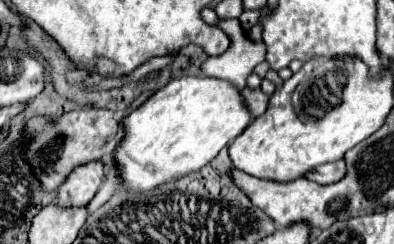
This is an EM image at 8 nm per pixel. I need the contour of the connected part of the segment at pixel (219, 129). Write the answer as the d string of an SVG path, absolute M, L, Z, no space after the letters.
M184 76L170 80L164 88L154 92L138 110L134 110L124 120L124 138L114 152L116 164L120 168L122 184L130 190L152 190L156 184L164 184L168 180L176 180L188 172L194 172L206 166L216 154L234 142L246 126L252 122L250 110L244 106L244 98L240 90L228 80L208 78L208 76Z

